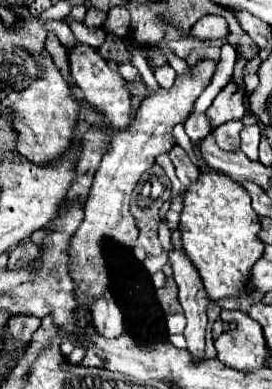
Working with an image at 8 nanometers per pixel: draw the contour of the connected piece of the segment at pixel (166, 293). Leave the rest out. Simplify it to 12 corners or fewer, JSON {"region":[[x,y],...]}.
{"region":[[172,277],[156,291],[166,313],[182,313],[178,287]]}

